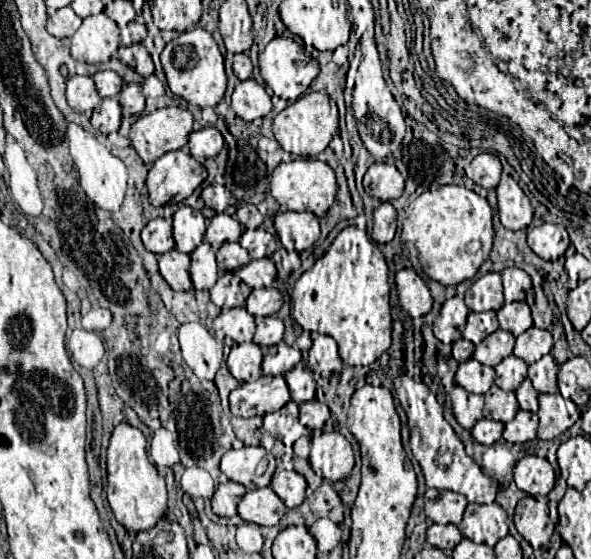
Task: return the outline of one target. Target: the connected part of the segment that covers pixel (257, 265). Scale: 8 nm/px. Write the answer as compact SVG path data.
M260 256L260 258L251 258L252 262L248 262L244 268L238 270L238 276L250 288L268 288L268 286L272 286L272 282L276 278L276 266L274 266L271 257Z

